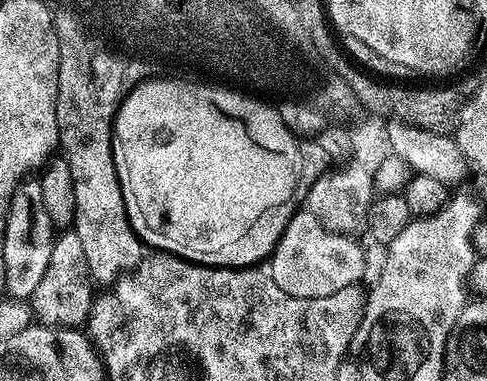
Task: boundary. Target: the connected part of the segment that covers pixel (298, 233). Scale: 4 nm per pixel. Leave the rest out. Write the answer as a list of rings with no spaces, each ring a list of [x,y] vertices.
[[[306,209],[296,210],[285,233],[269,256],[270,263],[269,274],[273,277],[273,281],[277,281],[277,285],[281,285],[285,293],[289,293],[289,297],[302,299],[329,297],[329,293],[338,293],[340,289],[349,289],[362,284],[363,274],[367,271],[367,255],[355,237],[341,231],[330,231],[312,211]]]

